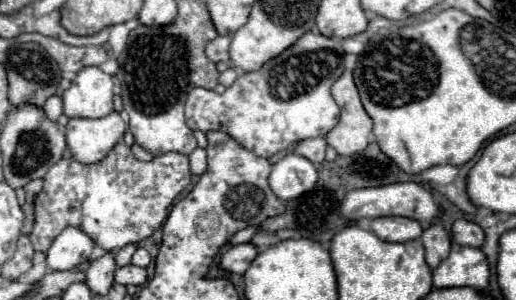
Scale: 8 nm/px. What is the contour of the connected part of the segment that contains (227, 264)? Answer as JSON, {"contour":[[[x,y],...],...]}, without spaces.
{"contour":[[[239,244],[239,246],[231,246],[219,260],[219,266],[225,272],[231,274],[243,274],[247,270],[247,266],[251,264],[251,260],[255,258],[257,248],[253,244]]]}

